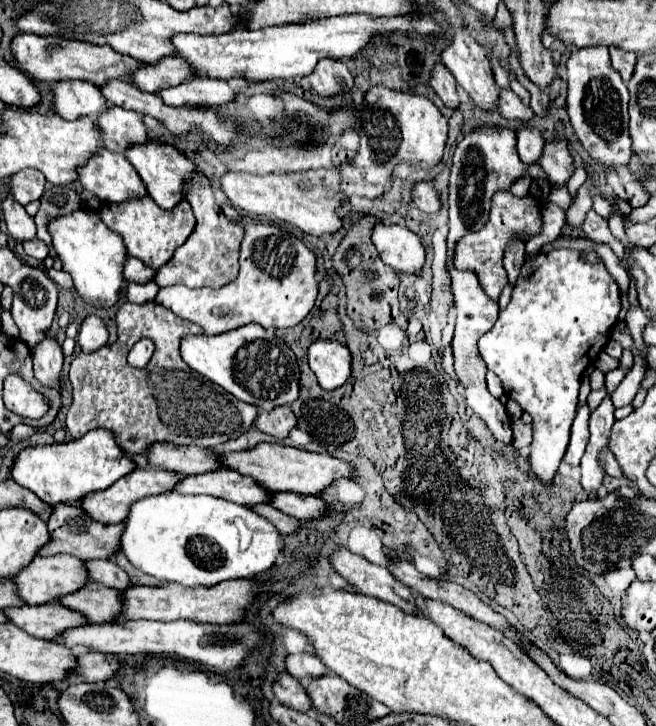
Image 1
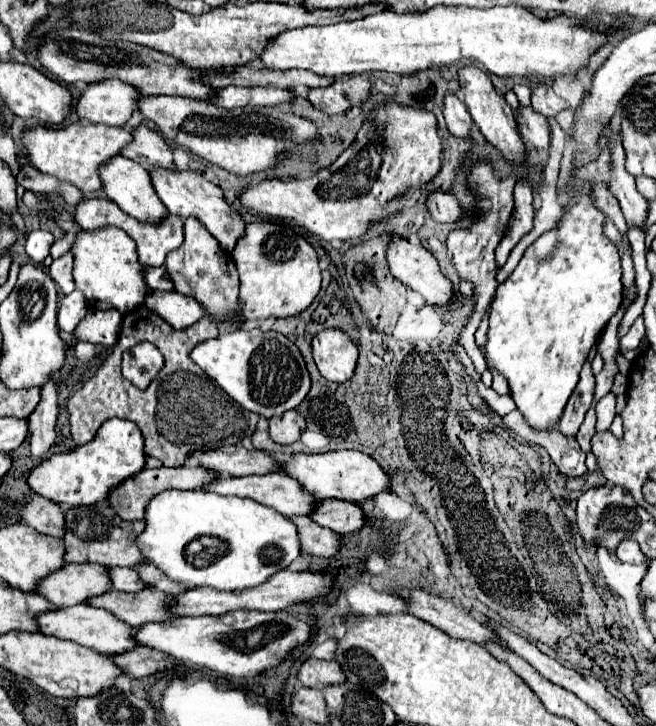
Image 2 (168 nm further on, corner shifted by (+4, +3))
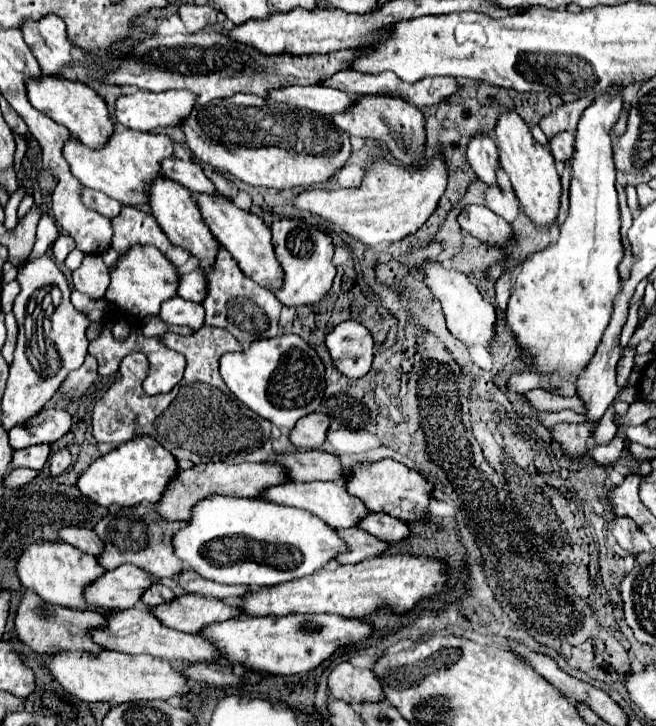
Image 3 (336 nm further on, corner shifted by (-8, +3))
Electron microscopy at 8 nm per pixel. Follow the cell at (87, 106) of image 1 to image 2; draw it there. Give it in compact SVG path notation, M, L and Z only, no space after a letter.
M122 81L92 83L80 95L76 113L82 121L122 127L138 111L140 97L142 93L136 87Z

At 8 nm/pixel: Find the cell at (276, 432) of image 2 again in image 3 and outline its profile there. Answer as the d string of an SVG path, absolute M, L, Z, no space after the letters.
M312 413L302 417L290 431L290 441L298 449L316 449L324 443L330 419L324 413Z

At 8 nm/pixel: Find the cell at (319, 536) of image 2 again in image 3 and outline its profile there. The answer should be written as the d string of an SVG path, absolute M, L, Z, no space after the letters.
M336 529L336 533L340 533L340 539L346 541L348 549L344 553L336 555L338 563L358 563L364 561L366 557L372 555L380 555L384 549L388 549L388 543L376 539L374 535L362 531L362 529Z

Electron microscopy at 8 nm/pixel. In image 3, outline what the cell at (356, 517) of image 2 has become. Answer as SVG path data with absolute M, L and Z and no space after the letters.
M372 511L364 519L360 519L360 525L356 527L372 533L382 541L400 541L406 539L410 533L404 521L398 521L386 513L372 513Z

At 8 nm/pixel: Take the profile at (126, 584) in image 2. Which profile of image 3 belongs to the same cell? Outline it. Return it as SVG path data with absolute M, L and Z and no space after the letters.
M156 581L154 585L150 585L150 587L144 591L144 595L142 595L142 603L148 605L148 607L166 603L166 601L170 601L170 599L174 599L172 589L168 589L166 585L162 585L160 581Z

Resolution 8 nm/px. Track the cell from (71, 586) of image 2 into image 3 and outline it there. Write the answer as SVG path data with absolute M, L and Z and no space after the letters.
M120 565L88 585L88 589L84 589L84 599L92 607L130 609L152 583L154 579L136 565Z

